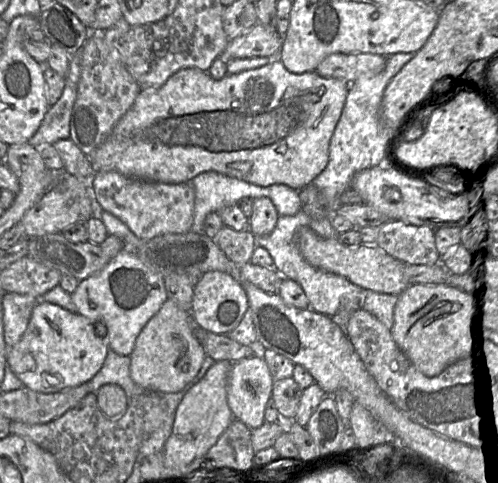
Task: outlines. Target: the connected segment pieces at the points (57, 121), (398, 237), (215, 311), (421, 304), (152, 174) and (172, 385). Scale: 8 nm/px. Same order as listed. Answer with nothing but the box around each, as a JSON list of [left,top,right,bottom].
[[28,51,80,147],[374,220,441,264],[191,271,249,335],[391,284,480,376],[90,58,350,190],[130,298,206,393]]

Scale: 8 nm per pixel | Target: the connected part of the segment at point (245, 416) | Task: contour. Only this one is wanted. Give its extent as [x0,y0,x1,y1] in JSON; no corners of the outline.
[227,356,273,429]

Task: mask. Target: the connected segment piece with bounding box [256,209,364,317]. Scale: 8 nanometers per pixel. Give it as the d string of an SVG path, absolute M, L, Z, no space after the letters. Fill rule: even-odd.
M300 209L295 215L279 216L272 232L256 237L256 244L269 252L273 259L273 268L282 277L294 280L302 287L309 300L309 307L315 312L332 317L338 310L351 313L362 308L364 291L362 288L345 277L313 267L302 257L295 243L295 232L301 226L310 227L322 238L336 238L336 232L331 225L331 217L313 219Z

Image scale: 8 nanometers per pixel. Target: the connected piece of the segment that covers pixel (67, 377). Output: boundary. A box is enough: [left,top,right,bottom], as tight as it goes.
[7,301,109,393]

